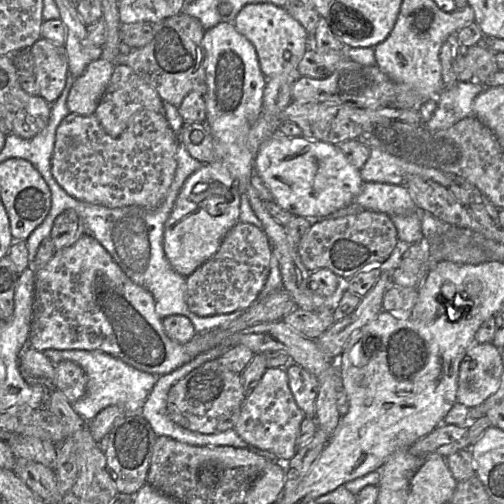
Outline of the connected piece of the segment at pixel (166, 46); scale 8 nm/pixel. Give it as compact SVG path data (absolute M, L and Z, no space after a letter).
M183 11L152 24L153 38L141 48L132 48L121 63L132 68L147 84L154 88L163 102L179 108L189 92L205 95L207 91L204 49L204 28L200 21Z

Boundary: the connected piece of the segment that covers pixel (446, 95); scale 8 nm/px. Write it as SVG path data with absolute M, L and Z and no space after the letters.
M456 82L437 95L437 108L427 126L431 130L447 129L463 118L474 116L475 98L484 91L485 85L477 82Z

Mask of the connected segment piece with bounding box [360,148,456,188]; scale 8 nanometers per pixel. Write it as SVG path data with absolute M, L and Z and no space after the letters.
M377 148L371 149L368 160L360 169L360 175L364 182L371 181L404 186L408 176L418 175L422 178L433 180L447 188L453 176L456 176L437 169L405 163L399 158Z

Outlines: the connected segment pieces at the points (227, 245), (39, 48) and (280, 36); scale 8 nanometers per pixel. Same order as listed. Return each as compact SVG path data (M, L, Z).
M238 221L223 238L217 252L186 278L188 309L201 317L247 310L266 283L272 255L264 230Z
M41 37L30 50L39 96L52 104L60 97L66 85L69 71L66 49Z
M268 2L246 4L238 12L233 23L236 30L255 47L260 69L267 79L277 76L300 77L297 75L297 67L308 49L308 33L284 8Z

